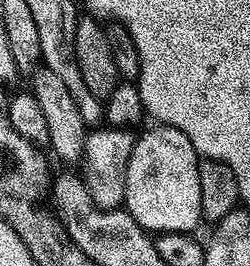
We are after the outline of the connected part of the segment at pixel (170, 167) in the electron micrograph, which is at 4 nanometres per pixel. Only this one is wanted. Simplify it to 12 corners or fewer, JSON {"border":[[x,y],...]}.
{"border":[[150,126],[128,158],[125,211],[151,234],[203,223],[200,157]]}

